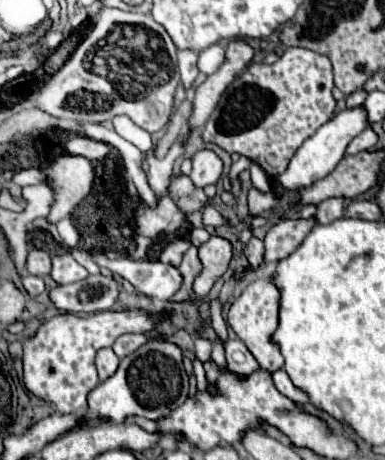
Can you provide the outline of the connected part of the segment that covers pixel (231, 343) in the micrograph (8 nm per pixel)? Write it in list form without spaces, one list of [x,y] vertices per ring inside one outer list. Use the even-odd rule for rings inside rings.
[[[229,339],[225,343],[225,357],[227,357],[229,371],[233,371],[237,375],[251,375],[261,369],[241,339]]]

